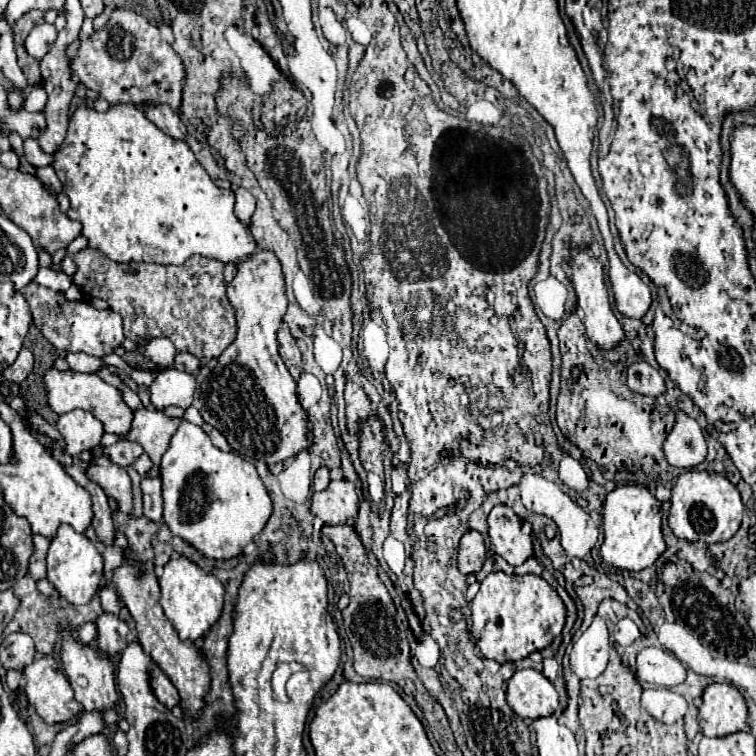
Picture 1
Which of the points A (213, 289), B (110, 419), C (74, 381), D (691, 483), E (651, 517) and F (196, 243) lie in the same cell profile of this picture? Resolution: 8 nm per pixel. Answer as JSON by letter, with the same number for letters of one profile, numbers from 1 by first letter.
{"A":1,"B":2,"C":2,"D":3,"E":4,"F":5}

